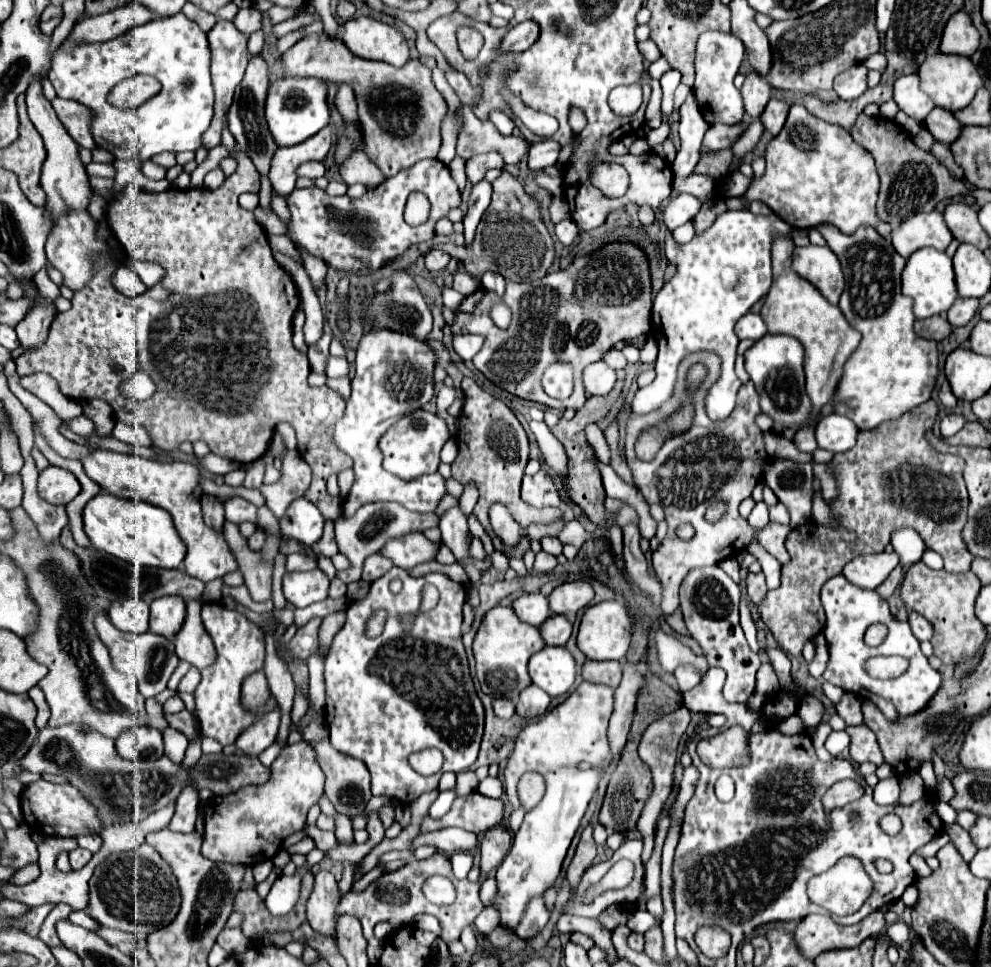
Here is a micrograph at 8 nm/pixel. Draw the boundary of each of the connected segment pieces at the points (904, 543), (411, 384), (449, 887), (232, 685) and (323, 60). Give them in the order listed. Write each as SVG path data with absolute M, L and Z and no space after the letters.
M902 528L902 530L896 530L892 534L892 542L894 546L894 552L900 556L900 566L902 568L908 568L912 564L916 564L924 552L924 542L922 538L912 530L912 528Z
M376 328L364 330L362 340L356 350L356 376L352 380L352 396L346 404L344 418L338 420L336 430L334 430L334 440L336 440L338 448L352 456L354 472L356 472L354 486L350 490L350 496L344 502L346 516L352 516L366 502L380 502L380 500L382 502L390 502L390 500L400 502L404 508L416 510L416 512L434 512L436 510L438 500L446 492L444 478L436 472L436 474L426 474L416 480L404 482L382 468L382 452L378 448L378 440L392 424L396 424L402 416L422 408L424 404L428 404L432 400L432 396L434 396L434 366L436 366L436 350L428 342L418 342L416 338L410 338L410 334L398 334L394 330L376 330Z
M430 876L422 886L424 896L436 904L450 904L456 898L454 884L444 876Z
M214 602L202 606L202 624L214 640L218 658L212 666L201 671L202 679L198 688L194 690L195 715L200 720L202 736L210 736L218 740L222 746L228 746L234 744L238 734L244 728L248 728L250 722L254 722L256 714L268 710L268 706L262 706L258 712L252 714L246 712L240 704L240 684L246 676L254 674L258 668L264 666L264 632L244 614L228 610Z
M310 34L282 56L286 76L312 76L332 84L348 84L358 102L358 118L364 130L366 154L386 178L424 158L436 158L440 150L440 122L446 116L446 102L432 82L432 72L418 58L402 68L386 62L372 62L354 56L346 44L328 34Z

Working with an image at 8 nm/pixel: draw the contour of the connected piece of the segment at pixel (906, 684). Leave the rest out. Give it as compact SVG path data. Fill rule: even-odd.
M832 578L822 588L822 604L826 610L824 636L830 648L830 660L822 678L834 686L844 688L848 694L856 694L862 700L872 700L886 718L900 720L918 710L924 710L930 698L940 688L940 674L928 664L926 656L920 650L920 642L914 638L906 622L898 622L888 608L888 602L882 600L874 590L862 590L850 584L846 578ZM882 622L888 626L888 636L878 648L864 644L864 632L870 624ZM874 654L898 654L908 658L908 670L892 680L874 680L864 672L864 662Z

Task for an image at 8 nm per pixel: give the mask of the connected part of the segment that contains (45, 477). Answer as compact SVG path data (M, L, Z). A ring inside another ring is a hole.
M48 466L40 472L38 494L50 504L68 504L80 492L76 476L64 468Z

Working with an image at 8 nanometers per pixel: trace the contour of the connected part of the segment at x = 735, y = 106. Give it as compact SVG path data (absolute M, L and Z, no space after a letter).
M708 30L700 34L696 42L696 84L694 94L698 98L698 104L702 108L702 114L706 122L710 124L738 124L744 118L744 104L740 90L734 86L734 76L738 74L738 68L744 58L744 44L740 38L736 38L732 32L718 32Z

